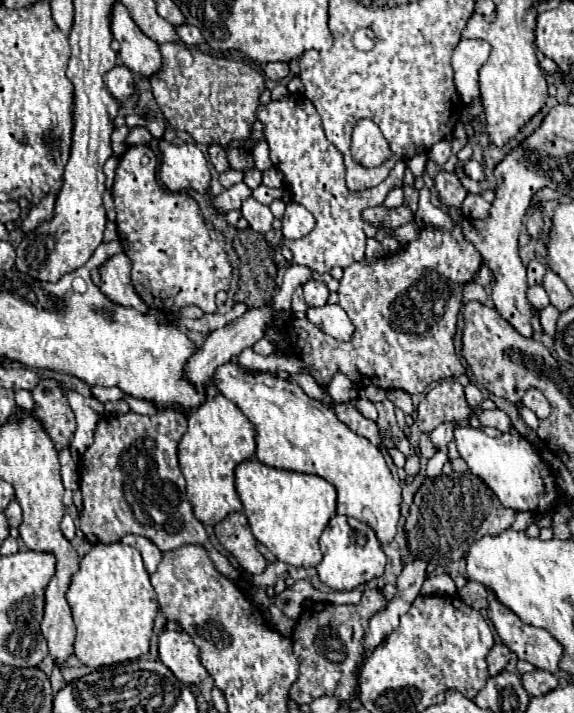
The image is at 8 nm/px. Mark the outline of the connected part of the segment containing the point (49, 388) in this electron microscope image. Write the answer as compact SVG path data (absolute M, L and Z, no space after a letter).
M42 379L40 385L32 391L32 397L36 401L34 415L48 431L56 449L60 451L62 447L68 447L74 437L76 421L64 393L60 391L60 385L52 379Z

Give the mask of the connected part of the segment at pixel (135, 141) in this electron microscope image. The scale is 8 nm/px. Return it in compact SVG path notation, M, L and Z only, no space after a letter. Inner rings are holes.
M132 127L126 143L128 145L148 145L152 141L152 135L144 127Z

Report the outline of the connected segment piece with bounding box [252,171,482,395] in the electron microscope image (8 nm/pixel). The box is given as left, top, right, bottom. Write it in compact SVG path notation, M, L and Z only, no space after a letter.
M440 171L436 175L436 191L440 201L456 211L448 213L454 221L450 231L428 225L420 229L418 237L398 255L386 255L374 263L352 263L344 269L338 297L340 305L356 325L350 341L342 343L328 337L318 331L316 325L308 323L308 319L294 319L282 345L272 347L272 343L260 339L252 349L260 355L296 351L314 367L312 377L322 387L330 383L336 371L342 371L356 387L376 385L382 389L402 389L414 395L440 379L464 375L466 369L456 355L454 335L462 305L462 287L478 271L482 257L458 225L464 217L460 209L468 189L460 183L454 171Z

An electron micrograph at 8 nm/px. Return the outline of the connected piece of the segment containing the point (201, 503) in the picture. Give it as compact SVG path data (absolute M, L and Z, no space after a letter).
M224 395L206 399L188 415L188 431L178 445L180 469L186 479L186 497L202 525L218 525L230 513L242 511L242 501L234 487L234 471L256 453L256 429L248 417Z

